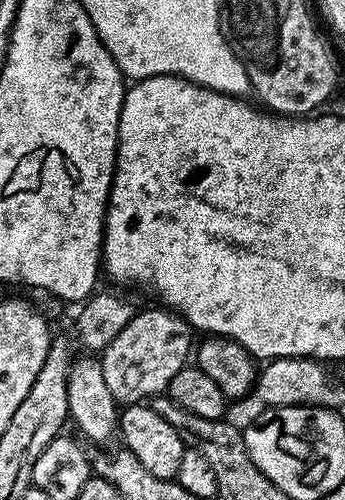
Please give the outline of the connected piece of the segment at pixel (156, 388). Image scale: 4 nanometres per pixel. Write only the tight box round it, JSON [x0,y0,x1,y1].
[99,308,195,405]

